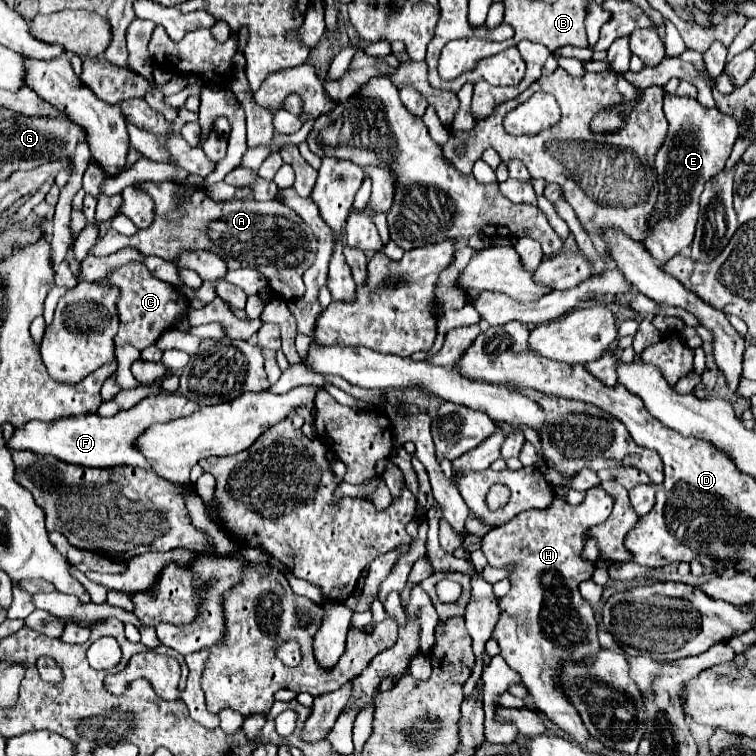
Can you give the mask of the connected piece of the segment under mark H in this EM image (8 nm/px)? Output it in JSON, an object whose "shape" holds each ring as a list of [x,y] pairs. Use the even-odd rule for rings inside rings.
{"shape":[[[592,487],[590,491],[586,491],[584,503],[580,503],[576,507],[562,503],[562,499],[554,499],[550,509],[524,511],[522,515],[516,515],[510,523],[496,527],[482,537],[482,551],[484,551],[490,567],[498,567],[498,569],[510,567],[510,565],[514,567],[512,573],[508,575],[512,587],[504,597],[498,599],[500,617],[492,631],[492,637],[498,641],[500,655],[520,675],[522,685],[532,695],[536,709],[540,713],[544,713],[554,725],[564,729],[582,747],[586,745],[590,735],[588,735],[578,711],[574,709],[574,705],[570,703],[566,693],[562,691],[560,671],[566,663],[584,661],[588,657],[594,657],[600,651],[598,635],[596,635],[598,623],[596,623],[592,607],[580,597],[578,585],[582,581],[590,579],[596,569],[594,563],[582,559],[582,549],[586,545],[586,531],[590,531],[590,527],[606,521],[612,505],[614,505],[614,501],[606,495],[606,491],[602,491],[602,487]]]}

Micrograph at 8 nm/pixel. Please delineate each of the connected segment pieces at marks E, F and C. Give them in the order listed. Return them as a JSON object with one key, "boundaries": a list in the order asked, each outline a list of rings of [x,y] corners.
{"boundaries":[[[[664,92],[663,111],[668,119],[668,133],[664,137],[662,147],[656,151],[654,169],[658,181],[658,199],[654,205],[654,215],[648,223],[648,237],[644,239],[646,251],[666,263],[682,249],[690,247],[694,239],[694,229],[698,221],[698,199],[704,191],[704,185],[716,177],[722,169],[734,141],[738,137],[738,127],[730,115],[720,115],[716,109],[708,109],[700,105],[700,131],[692,125],[696,99],[692,97],[674,97],[673,94]]],[[[158,395],[148,397],[134,405],[128,411],[120,411],[112,417],[100,417],[100,415],[76,415],[66,417],[58,421],[28,421],[22,427],[18,427],[12,437],[6,441],[6,447],[10,451],[32,451],[36,455],[52,455],[58,461],[74,463],[82,467],[114,467],[114,465],[136,465],[146,467],[146,459],[138,455],[138,451],[132,449],[134,435],[140,435],[146,431],[146,427],[154,423],[166,423],[178,417],[186,417],[194,411],[198,411],[198,403],[182,397],[182,395]]],[[[126,263],[122,267],[116,267],[116,269],[112,269],[112,273],[108,277],[100,279],[98,283],[106,283],[120,291],[120,295],[116,299],[120,327],[118,327],[118,335],[114,337],[114,341],[120,345],[128,343],[142,351],[142,349],[150,347],[164,331],[176,327],[176,323],[188,313],[186,295],[178,287],[156,279],[146,269],[144,263]]]]}

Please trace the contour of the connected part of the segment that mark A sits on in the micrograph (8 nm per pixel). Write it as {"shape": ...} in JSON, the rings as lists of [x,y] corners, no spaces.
{"shape":[[[144,181],[142,187],[146,187],[150,197],[154,197],[158,219],[148,229],[136,231],[132,237],[124,237],[118,235],[118,231],[108,229],[108,233],[100,237],[98,243],[90,249],[92,255],[106,257],[116,253],[118,249],[134,247],[146,257],[156,255],[166,261],[174,261],[178,253],[184,249],[206,249],[222,257],[228,269],[240,269],[240,267],[256,269],[266,277],[272,293],[276,297],[282,297],[284,301],[294,301],[304,295],[306,287],[302,275],[316,259],[318,241],[314,239],[310,227],[292,209],[288,209],[276,199],[266,203],[258,203],[254,199],[248,201],[230,199],[214,203],[202,189],[198,189],[184,203],[186,215],[178,221],[166,221],[164,213],[174,207],[174,193],[180,191],[180,187],[170,181],[162,183]]]}

